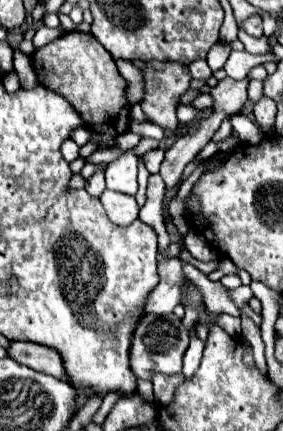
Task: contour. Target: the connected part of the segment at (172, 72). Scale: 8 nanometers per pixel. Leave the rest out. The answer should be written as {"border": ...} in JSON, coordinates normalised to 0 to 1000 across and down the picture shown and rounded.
{"border":[[[519,144],[505,158],[505,232],[498,255],[519,278],[569,292],[583,306],[633,297],[625,246],[640,218],[675,204],[675,167],[640,144]]]}

